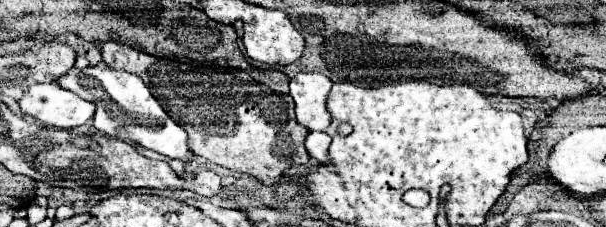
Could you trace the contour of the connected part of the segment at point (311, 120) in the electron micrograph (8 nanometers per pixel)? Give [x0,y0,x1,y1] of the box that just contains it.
[290,73,330,131]

